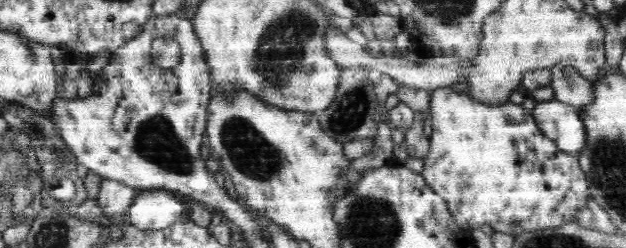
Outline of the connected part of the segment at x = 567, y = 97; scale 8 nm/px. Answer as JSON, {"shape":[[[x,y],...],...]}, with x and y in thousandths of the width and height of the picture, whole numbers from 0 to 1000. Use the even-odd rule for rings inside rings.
{"shape":[[[885,266],[879,351],[885,363],[885,399],[919,435],[938,427],[949,399],[947,331],[912,266]]]}

